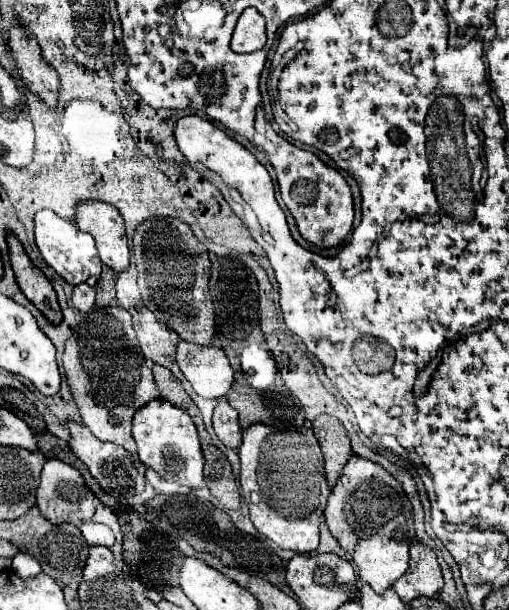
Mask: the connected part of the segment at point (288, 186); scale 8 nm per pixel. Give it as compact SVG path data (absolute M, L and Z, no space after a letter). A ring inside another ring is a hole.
M266 125L260 149L268 153L270 163L276 169L282 199L290 209L300 235L318 247L338 247L352 231L354 223L354 201L346 179L334 167L324 165L314 153L298 149L282 139L270 125Z

